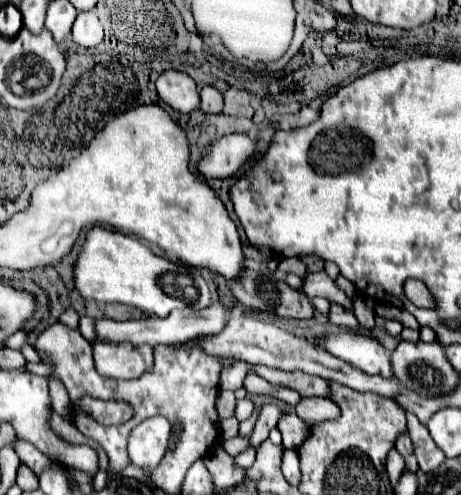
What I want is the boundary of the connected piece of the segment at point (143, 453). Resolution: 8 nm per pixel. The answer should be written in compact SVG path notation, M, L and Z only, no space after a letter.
M153 416L135 428L129 438L129 458L139 468L155 470L161 456L165 456L171 424L163 416Z

